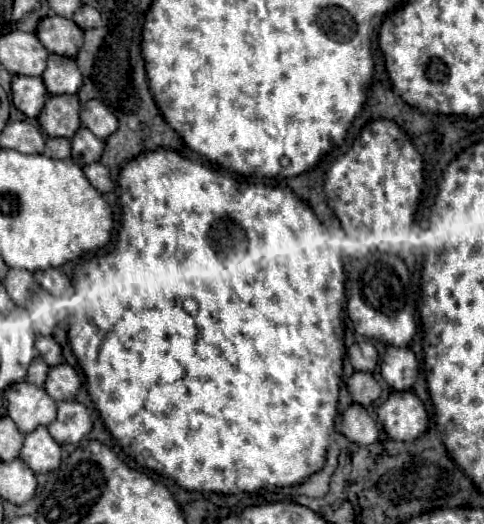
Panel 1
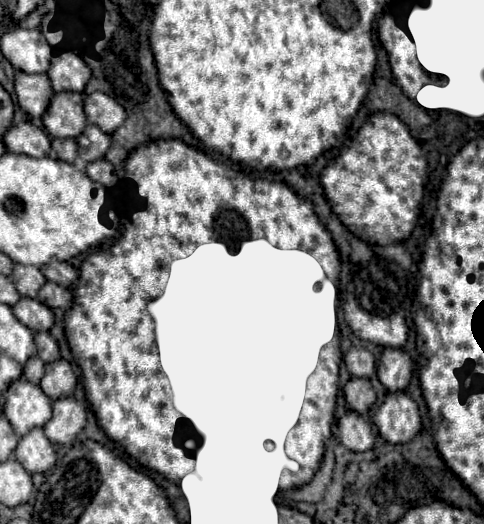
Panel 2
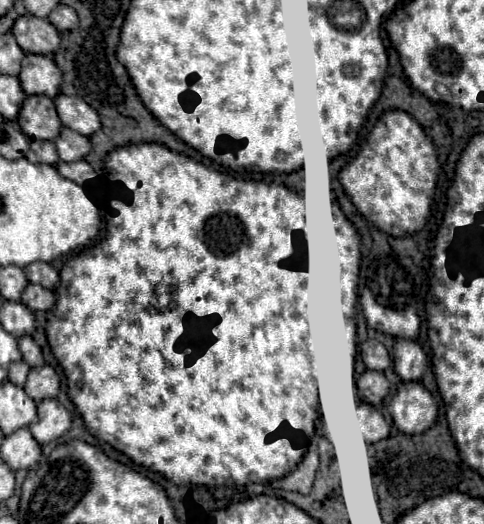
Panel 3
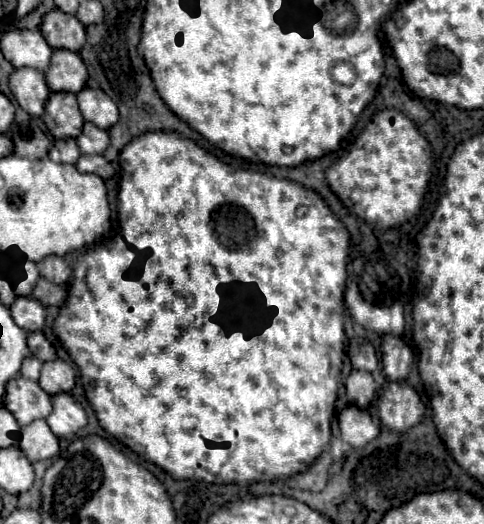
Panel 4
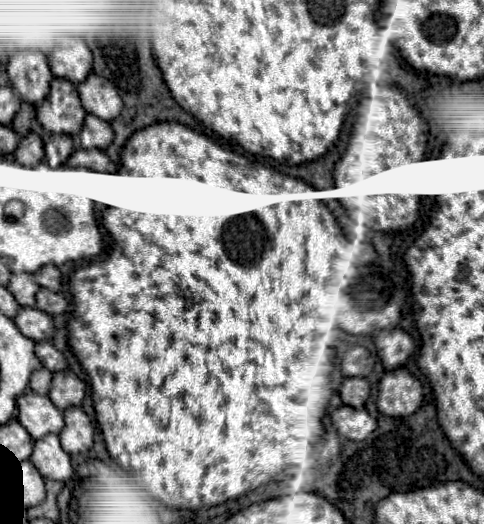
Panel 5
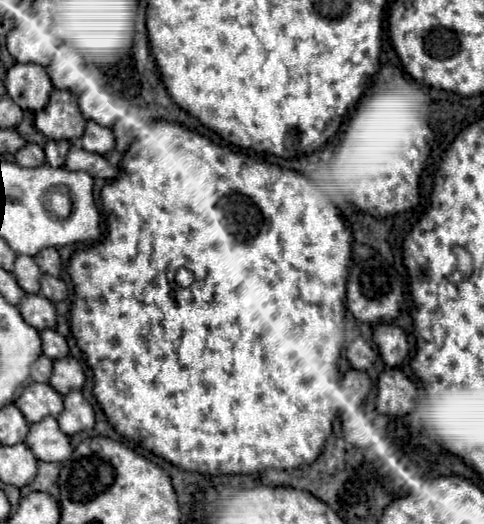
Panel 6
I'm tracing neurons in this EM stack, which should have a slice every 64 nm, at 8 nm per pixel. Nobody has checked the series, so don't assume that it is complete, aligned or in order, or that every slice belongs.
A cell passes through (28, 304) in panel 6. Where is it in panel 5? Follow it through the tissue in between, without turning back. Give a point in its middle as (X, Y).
(33, 323)

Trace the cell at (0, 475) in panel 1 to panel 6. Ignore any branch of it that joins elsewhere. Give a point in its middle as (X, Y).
(17, 465)

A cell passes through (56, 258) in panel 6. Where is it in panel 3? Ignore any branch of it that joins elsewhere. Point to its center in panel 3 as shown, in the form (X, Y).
(44, 274)

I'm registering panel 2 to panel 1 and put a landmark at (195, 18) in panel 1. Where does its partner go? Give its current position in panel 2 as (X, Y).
(204, 11)

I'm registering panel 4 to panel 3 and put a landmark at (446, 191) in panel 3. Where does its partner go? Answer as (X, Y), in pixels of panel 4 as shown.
(437, 188)

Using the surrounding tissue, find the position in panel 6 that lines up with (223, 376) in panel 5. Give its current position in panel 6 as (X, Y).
(228, 356)

